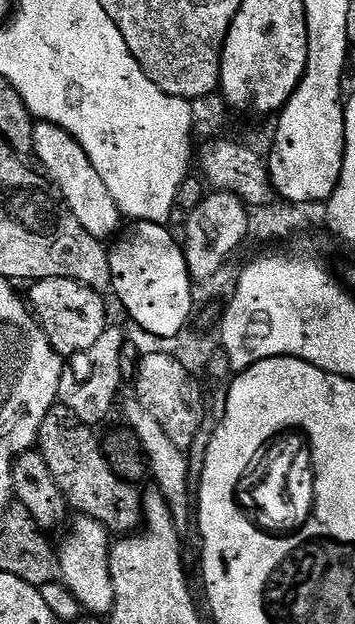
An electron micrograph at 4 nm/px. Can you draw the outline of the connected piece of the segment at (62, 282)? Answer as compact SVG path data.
M43 279L28 286L27 304L33 310L37 322L43 327L51 347L62 357L68 359L87 351L103 335L110 324L109 313L105 310L105 297L75 279Z

